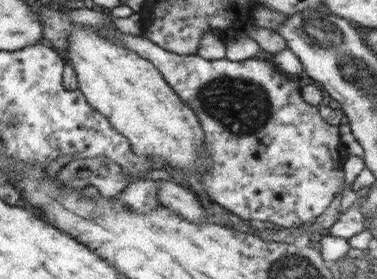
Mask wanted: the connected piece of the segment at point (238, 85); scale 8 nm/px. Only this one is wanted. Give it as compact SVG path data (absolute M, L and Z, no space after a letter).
M114 27L102 30L104 31L104 36L108 36L108 40L122 45L122 48L130 48L132 52L148 60L158 69L160 75L173 88L180 100L194 111L194 114L200 120L200 127L204 131L203 150L209 154L209 160L211 160L209 169L201 176L202 186L204 186L204 190L206 190L206 194L211 200L222 206L222 208L229 210L238 224L243 225L249 221L268 221L285 229L297 227L314 220L320 214L324 214L326 208L332 204L332 200L344 190L344 182L346 180L344 179L343 160L340 152L338 152L341 143L339 126L332 126L332 124L328 124L326 120L322 119L318 107L310 105L302 97L301 86L296 81L287 78L286 74L277 69L272 63L257 58L233 62L226 58L222 58L222 60L205 60L198 55L178 55L160 48L160 45L154 44L154 42L146 39L144 36L126 35Z

